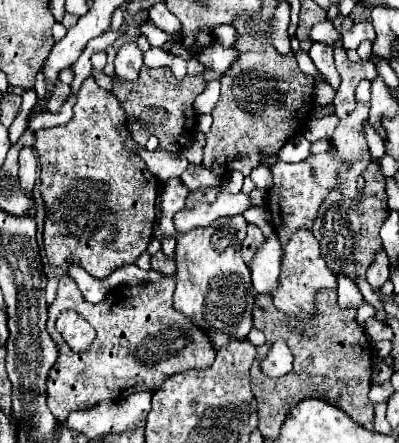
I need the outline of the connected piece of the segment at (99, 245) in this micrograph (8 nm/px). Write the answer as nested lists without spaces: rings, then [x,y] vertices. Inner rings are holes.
[[[90,76],[78,90],[78,102],[74,106],[72,120],[64,126],[36,132],[36,150],[40,156],[40,194],[46,204],[44,250],[48,264],[52,266],[62,266],[72,258],[94,278],[106,278],[116,268],[134,264],[138,256],[148,248],[156,220],[158,178],[148,170],[146,162],[136,152],[124,146],[124,140],[118,134],[118,126],[128,130],[128,118],[120,100],[112,92],[100,88]],[[110,234],[116,238],[108,244],[106,238]]]

